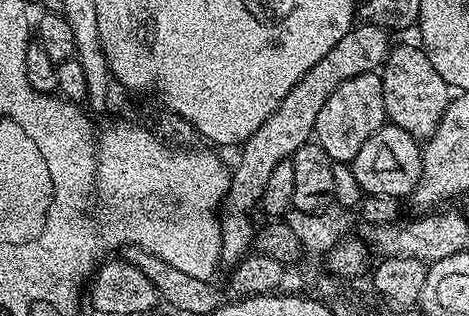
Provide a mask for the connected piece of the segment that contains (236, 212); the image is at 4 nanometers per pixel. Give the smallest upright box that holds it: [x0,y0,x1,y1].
[218,22,390,267]

